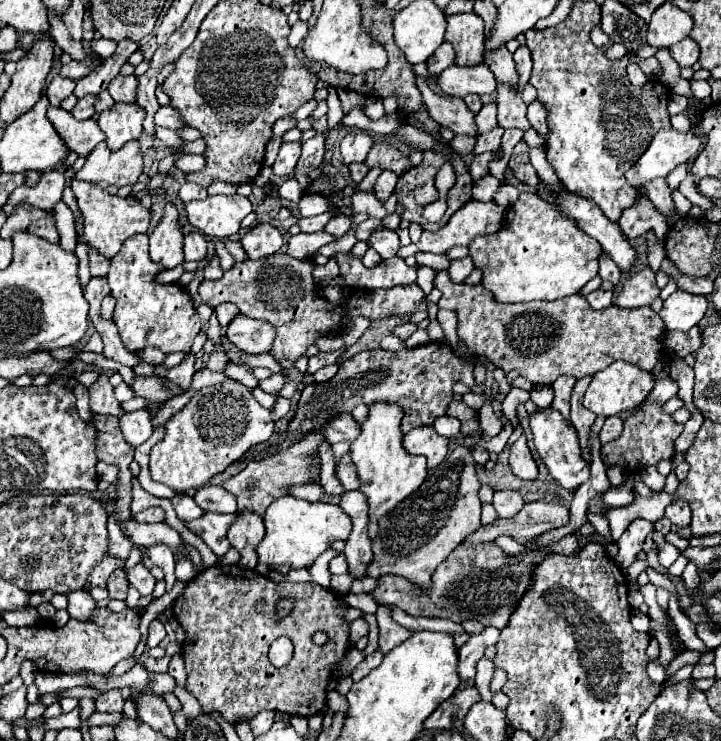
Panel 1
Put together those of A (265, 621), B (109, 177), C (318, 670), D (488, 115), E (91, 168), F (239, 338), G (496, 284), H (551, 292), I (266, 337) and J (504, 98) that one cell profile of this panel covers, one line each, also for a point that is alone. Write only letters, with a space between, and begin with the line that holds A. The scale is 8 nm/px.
A C
B E
D
F I
G H
J

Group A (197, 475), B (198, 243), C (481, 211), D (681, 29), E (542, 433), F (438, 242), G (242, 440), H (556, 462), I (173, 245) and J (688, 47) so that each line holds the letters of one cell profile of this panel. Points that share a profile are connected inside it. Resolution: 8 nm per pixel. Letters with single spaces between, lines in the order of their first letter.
A G
B
C F
D
E H
I
J

